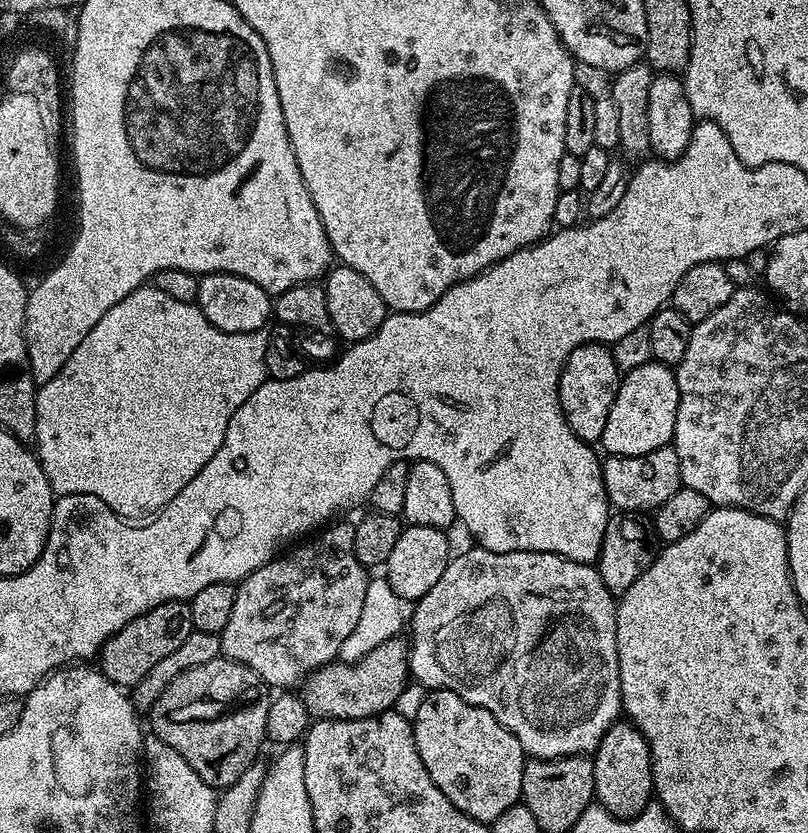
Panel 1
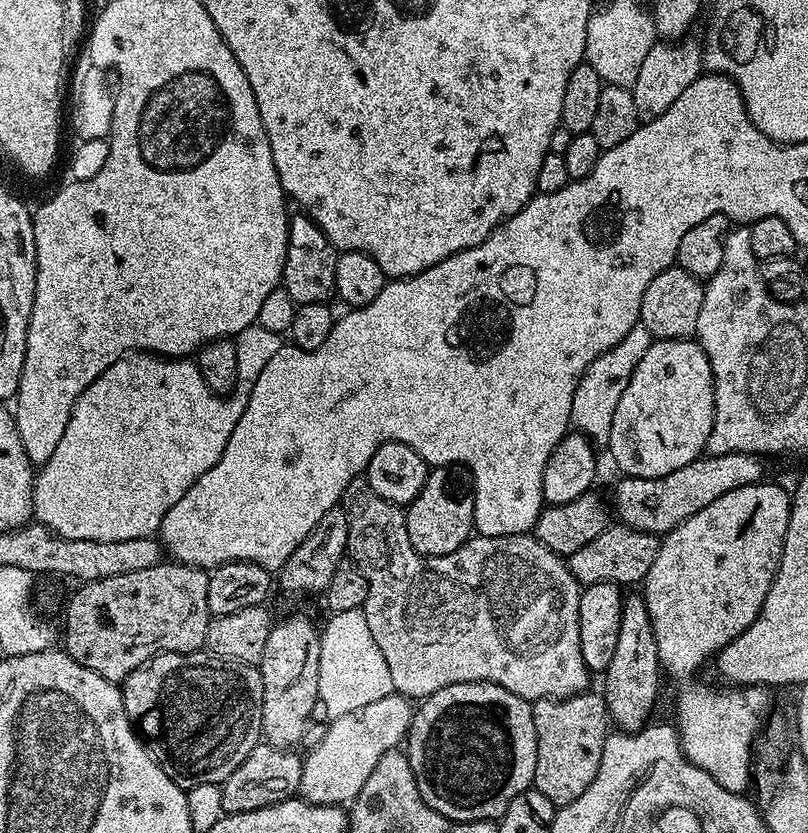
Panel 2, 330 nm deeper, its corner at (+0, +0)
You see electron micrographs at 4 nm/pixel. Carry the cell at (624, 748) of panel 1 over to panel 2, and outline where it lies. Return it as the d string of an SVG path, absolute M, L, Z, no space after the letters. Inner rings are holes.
M625 595L622 606L622 626L618 626L618 642L614 645L614 659L610 661L608 669L602 673L604 688L602 695L611 723L621 732L639 732L649 723L648 715L656 704L656 695L660 692L660 676L662 677L662 665L658 658L658 642L654 642L654 626L650 622L650 610L646 610L646 602L643 595Z

